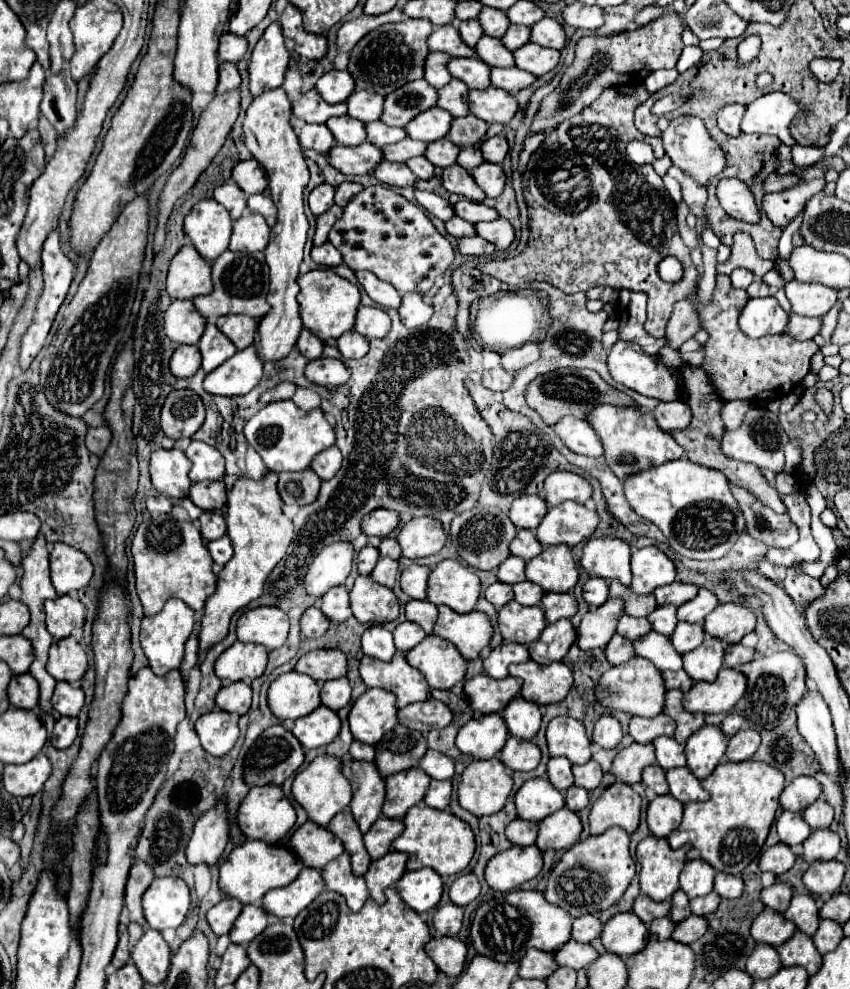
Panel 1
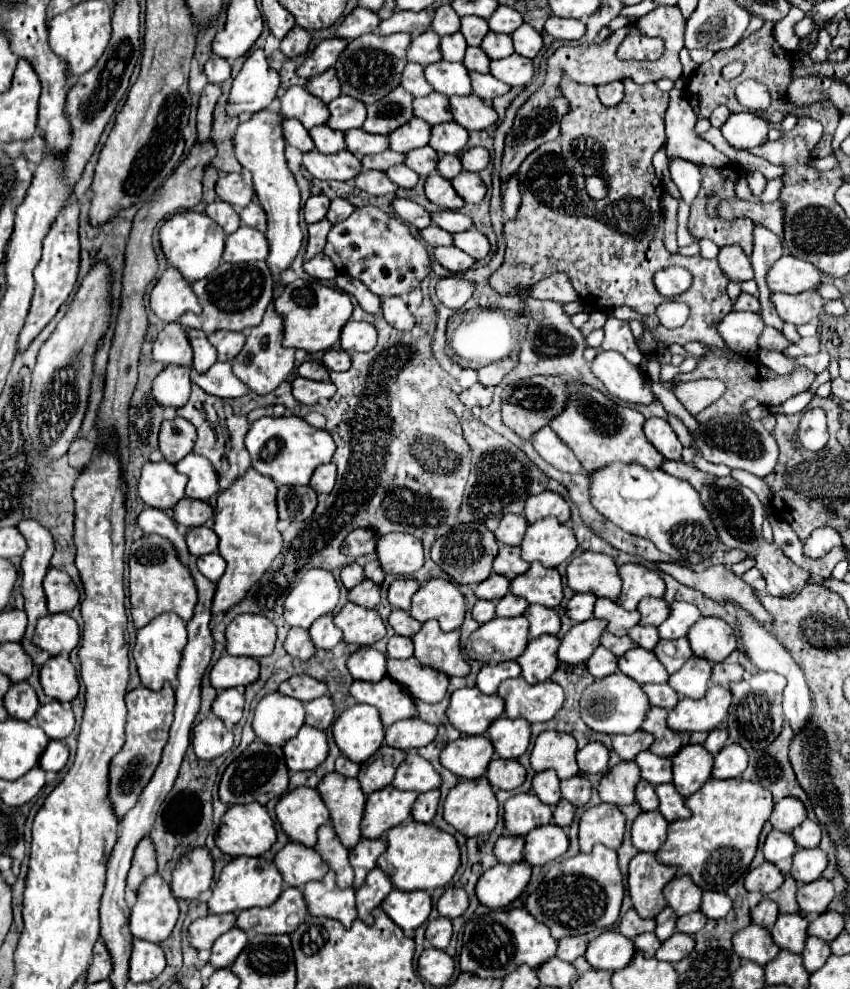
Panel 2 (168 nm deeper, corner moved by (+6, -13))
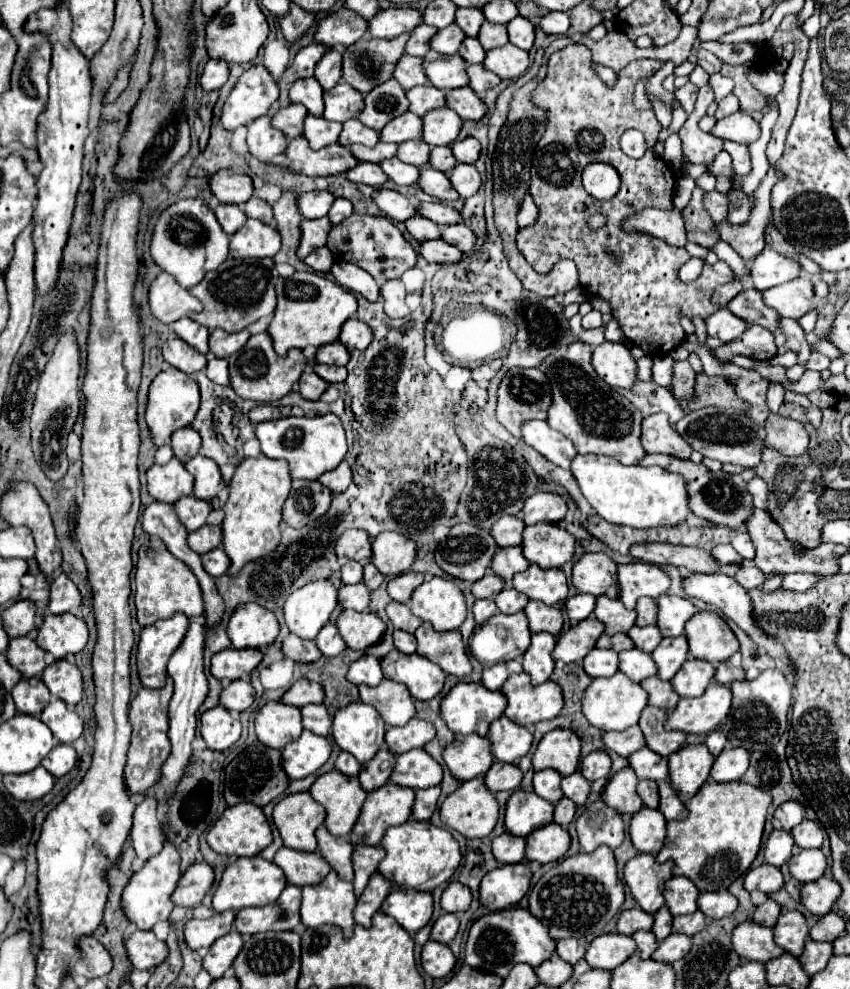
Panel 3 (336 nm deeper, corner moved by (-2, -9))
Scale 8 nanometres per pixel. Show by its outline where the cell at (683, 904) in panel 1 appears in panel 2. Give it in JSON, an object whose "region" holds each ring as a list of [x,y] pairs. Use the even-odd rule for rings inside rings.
{"region":[[[664,908],[656,916],[656,930],[654,930],[654,934],[656,934],[656,938],[660,942],[664,942],[664,940],[668,940],[674,934],[674,930],[676,930],[676,914],[674,914],[672,908]]]}

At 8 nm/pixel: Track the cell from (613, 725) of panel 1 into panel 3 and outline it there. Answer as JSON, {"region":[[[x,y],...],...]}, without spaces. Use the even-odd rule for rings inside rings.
{"region":[[[594,750],[588,756],[584,756],[582,764],[580,764],[580,772],[590,782],[594,782],[598,778],[606,778],[608,772],[610,772],[610,756],[608,756],[608,752],[606,750]]]}

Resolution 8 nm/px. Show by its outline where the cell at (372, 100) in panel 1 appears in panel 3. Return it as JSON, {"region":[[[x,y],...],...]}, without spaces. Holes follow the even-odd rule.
{"region":[[[340,82],[332,90],[324,92],[324,118],[334,122],[346,122],[350,118],[358,118],[364,110],[364,96],[358,90],[352,90],[346,82]]]}

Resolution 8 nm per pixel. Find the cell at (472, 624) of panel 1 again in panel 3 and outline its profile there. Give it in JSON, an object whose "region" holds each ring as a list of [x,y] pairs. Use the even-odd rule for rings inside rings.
{"region":[[[424,622],[414,636],[418,640],[418,654],[438,664],[446,674],[464,678],[472,672],[472,664],[464,648],[462,634],[458,630],[438,632],[432,628],[432,624]]]}

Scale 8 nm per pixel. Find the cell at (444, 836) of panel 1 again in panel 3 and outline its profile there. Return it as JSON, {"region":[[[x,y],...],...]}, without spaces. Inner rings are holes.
{"region":[[[408,820],[406,824],[388,828],[382,838],[382,848],[386,850],[386,856],[380,862],[378,872],[398,888],[434,890],[436,886],[448,882],[462,862],[462,852],[454,836],[446,828],[420,820]]]}

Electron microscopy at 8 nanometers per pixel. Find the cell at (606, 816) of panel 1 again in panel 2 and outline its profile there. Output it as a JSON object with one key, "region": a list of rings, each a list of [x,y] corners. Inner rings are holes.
{"region":[[[598,804],[588,808],[578,822],[578,840],[580,852],[590,852],[594,844],[604,844],[606,848],[616,850],[624,838],[626,818],[618,806]]]}

